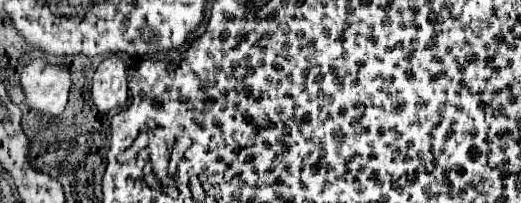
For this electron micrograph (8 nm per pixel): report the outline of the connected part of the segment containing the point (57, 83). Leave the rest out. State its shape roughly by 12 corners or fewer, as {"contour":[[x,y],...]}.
{"contour":[[34,59],[20,85],[30,109],[60,115],[70,73]]}

